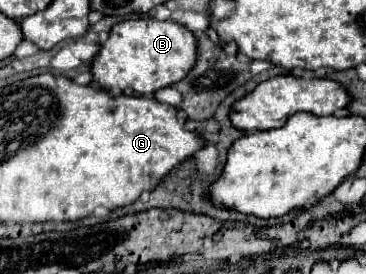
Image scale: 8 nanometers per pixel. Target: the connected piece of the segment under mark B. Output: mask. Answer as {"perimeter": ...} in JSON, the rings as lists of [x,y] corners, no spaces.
{"perimeter":[[[155,18],[121,20],[109,30],[109,38],[101,42],[89,72],[93,74],[93,82],[105,90],[123,92],[131,88],[139,96],[151,96],[155,90],[185,78],[189,66],[193,66],[193,58],[197,58],[197,42],[183,24],[171,20],[159,22]]]}

